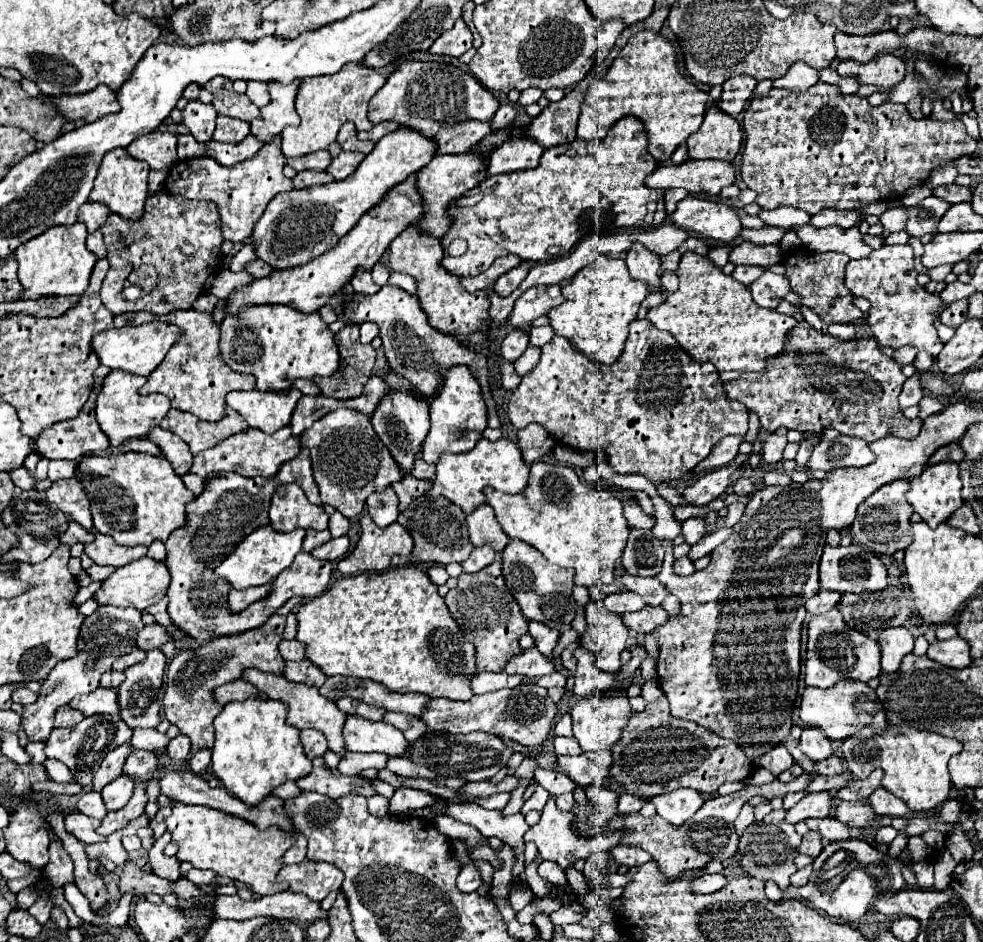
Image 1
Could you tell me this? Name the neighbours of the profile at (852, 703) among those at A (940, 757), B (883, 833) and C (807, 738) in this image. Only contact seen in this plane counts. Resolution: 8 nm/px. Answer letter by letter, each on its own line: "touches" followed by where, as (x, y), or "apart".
A: touches (848, 737)
B: apart
C: touches (821, 731)

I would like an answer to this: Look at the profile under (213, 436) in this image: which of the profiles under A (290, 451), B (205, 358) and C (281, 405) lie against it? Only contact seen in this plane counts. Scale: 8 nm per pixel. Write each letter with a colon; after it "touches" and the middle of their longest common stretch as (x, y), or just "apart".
A: touches (222, 440)
B: touches (198, 417)
C: touches (240, 415)

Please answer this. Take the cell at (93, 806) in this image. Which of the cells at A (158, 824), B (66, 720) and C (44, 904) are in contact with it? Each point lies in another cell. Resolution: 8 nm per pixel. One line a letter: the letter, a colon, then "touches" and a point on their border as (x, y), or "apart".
A: apart
B: apart
C: apart

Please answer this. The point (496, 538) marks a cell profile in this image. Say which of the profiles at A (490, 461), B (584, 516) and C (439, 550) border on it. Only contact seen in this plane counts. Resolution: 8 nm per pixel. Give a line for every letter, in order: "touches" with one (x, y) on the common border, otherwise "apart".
A: touches (476, 508)
B: touches (498, 520)
C: touches (468, 531)

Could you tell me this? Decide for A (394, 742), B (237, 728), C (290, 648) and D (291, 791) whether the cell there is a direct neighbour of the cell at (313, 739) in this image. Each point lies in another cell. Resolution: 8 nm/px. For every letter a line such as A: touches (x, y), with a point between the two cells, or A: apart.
A: apart
B: touches (302, 746)
C: apart
D: apart

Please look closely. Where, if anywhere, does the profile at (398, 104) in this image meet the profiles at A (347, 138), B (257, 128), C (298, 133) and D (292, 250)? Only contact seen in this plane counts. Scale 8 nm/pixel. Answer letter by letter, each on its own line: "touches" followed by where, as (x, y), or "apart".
A: apart
B: apart
C: touches (370, 101)
D: touches (416, 131)

